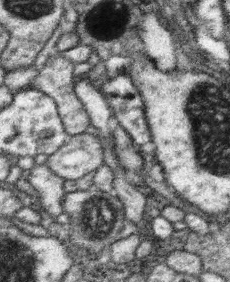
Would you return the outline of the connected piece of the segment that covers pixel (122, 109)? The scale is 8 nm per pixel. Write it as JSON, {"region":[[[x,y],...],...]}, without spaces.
{"region":[[[134,86],[134,93],[107,96],[107,101],[118,123],[136,147],[151,141],[152,133],[144,115],[144,101],[136,86]]]}

